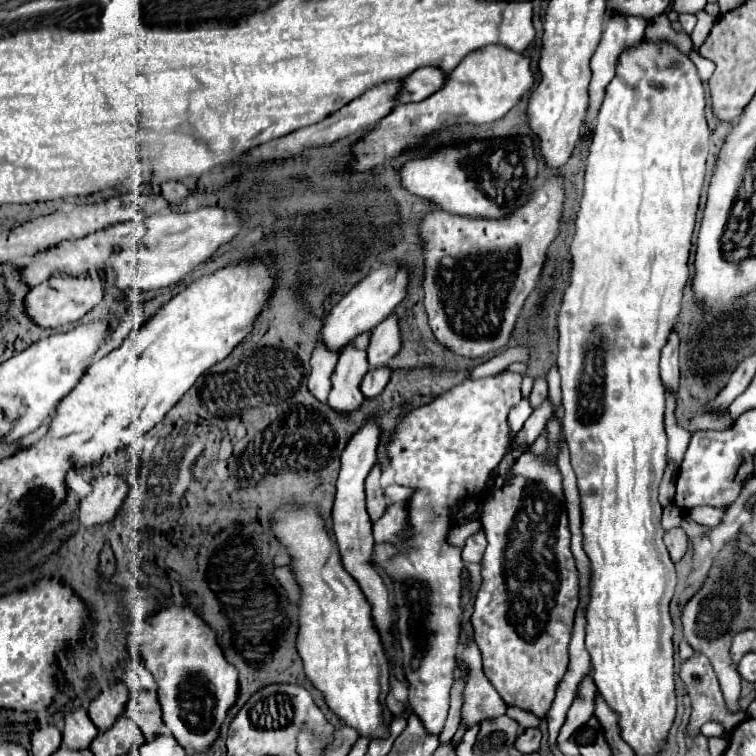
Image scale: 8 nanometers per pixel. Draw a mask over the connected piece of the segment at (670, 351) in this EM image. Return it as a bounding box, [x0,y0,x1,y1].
[660,332,680,396]

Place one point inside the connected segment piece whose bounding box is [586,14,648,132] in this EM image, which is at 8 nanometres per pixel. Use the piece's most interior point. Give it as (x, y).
(621, 30)

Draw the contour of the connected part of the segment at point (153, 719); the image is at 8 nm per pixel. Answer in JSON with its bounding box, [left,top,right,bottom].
[126,690,162,740]

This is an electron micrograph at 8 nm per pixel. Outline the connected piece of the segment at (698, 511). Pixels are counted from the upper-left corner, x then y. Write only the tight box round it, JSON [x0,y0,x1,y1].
[688,506,726,530]

